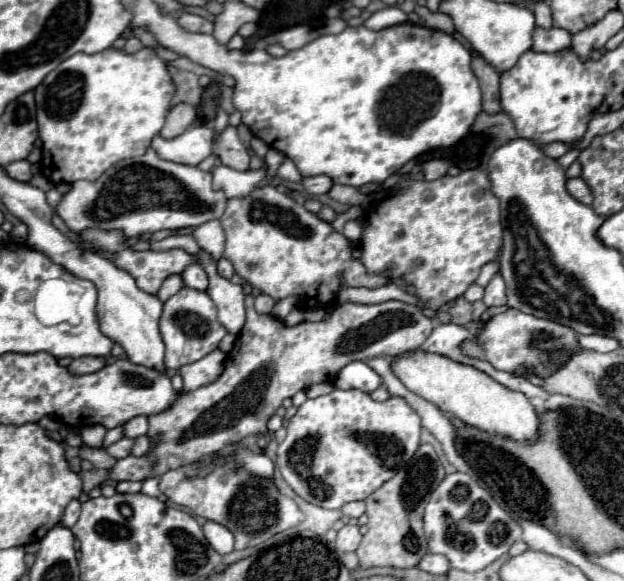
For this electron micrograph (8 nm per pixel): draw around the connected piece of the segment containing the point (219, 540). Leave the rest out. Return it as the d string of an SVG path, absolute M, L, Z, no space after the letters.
M207 521L203 525L203 533L207 537L207 541L211 543L211 547L219 553L219 555L225 555L225 553L231 553L233 551L233 533L223 527L221 523L215 523L215 521Z

